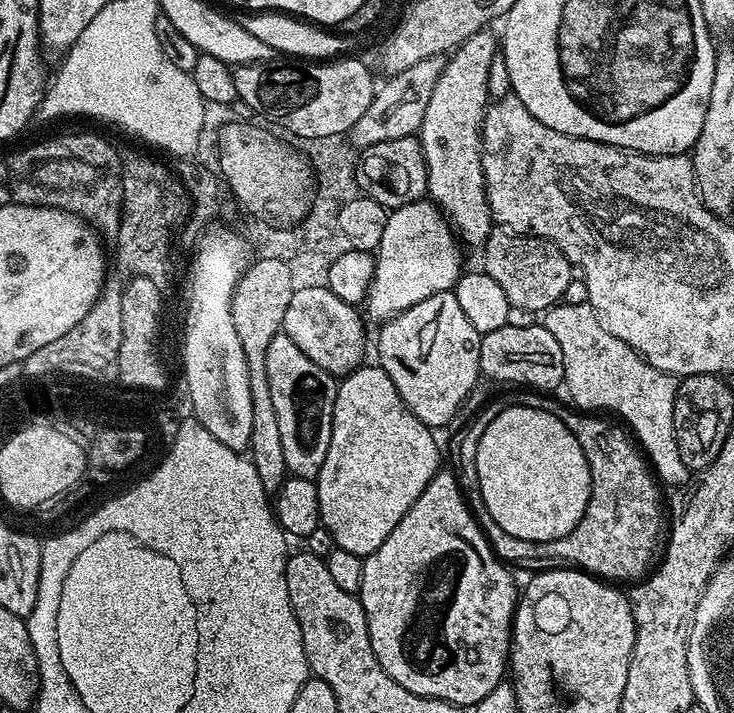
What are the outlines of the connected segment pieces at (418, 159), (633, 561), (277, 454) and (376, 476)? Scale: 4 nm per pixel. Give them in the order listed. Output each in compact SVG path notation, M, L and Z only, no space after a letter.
M416 136L394 138L394 142L378 142L374 146L363 149L358 156L358 179L359 191L389 210L425 199L428 191L428 175L426 174L426 158L422 154L419 139Z
M591 493L578 526L570 534L545 544L528 540L526 561L534 562L540 555L553 556L553 561L567 562L605 582L645 579L657 567L662 552L666 514L638 514L638 504L624 504L624 496L620 498L618 502L618 498Z
M262 257L253 259L244 269L232 295L234 331L238 333L238 342L242 342L242 354L246 358L246 374L250 378L250 406L254 406L254 419L247 451L250 453L254 470L258 470L258 478L262 478L262 486L269 494L280 491L289 470L286 466L286 454L282 454L282 434L278 430L278 414L274 411L274 398L270 398L270 378L266 378L266 349L275 336L281 335L286 306L290 303L293 291L291 270L286 266L286 262L278 258Z
M373 366L373 368L366 367L356 367L336 385L332 429L330 430L330 446L326 450L326 462L322 462L322 470L316 475L315 479L322 527L334 538L337 548L350 550L350 554L358 554L361 558L369 556L371 552L378 550L378 546L382 546L382 542L392 533L394 526L398 526L398 522L402 522L406 510L410 510L410 506L414 506L414 502L418 502L418 498L422 494L422 490L426 490L430 478L434 478L434 474L441 471L442 468L442 464L440 464L440 448L436 445L435 438L432 437L435 436L433 429L422 423L408 409L406 402L402 402L394 382L384 373L383 368L379 366Z

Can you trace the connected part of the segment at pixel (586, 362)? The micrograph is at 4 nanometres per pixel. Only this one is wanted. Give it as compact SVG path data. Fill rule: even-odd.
M558 303L543 313L542 323L546 330L550 330L550 334L554 334L562 349L563 387L568 388L572 395L571 403L580 410L617 412L621 416L619 419L627 425L639 447L646 453L655 475L668 484L687 485L690 469L686 462L682 462L682 454L678 454L678 442L674 438L677 377L667 376L662 370L650 366L650 362L626 346L622 338L614 338L614 334L610 334L610 330L606 330L596 317L589 303Z

